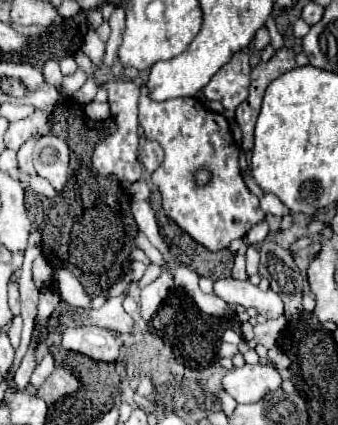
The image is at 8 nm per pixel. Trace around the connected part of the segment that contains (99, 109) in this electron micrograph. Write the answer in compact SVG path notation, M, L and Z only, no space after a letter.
M91 102L84 108L86 116L93 121L104 121L110 117L108 103Z

